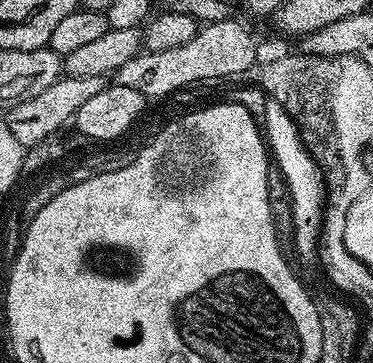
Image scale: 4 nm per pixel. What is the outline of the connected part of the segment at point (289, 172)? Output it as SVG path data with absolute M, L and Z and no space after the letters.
M268 100L266 106L266 126L263 129L264 137L271 154L273 163L283 174L288 186L288 194L292 200L292 225L295 236L292 247L295 248L299 260L306 266L317 263L319 257L319 243L324 221L325 194L324 176L320 167L306 151L301 142L300 132L295 122L285 112L285 108L276 100Z

